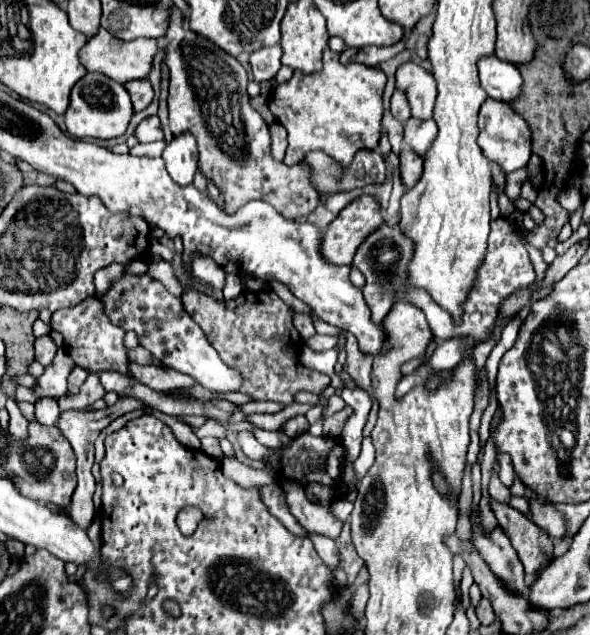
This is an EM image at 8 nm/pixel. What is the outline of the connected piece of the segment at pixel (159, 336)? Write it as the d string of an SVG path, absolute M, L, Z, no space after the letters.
M124 272L114 280L104 296L100 296L104 312L114 326L124 328L124 332L136 332L140 346L150 350L164 366L174 368L192 376L198 384L218 392L236 392L242 384L240 374L232 372L218 356L214 346L208 342L200 326L184 310L180 298L172 296L158 280L148 274Z

